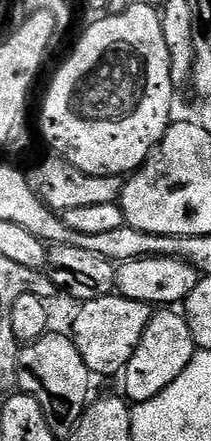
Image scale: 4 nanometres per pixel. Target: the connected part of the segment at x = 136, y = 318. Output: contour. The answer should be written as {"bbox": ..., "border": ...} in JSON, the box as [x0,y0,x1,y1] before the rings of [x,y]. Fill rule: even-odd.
{"bbox":[69,293,153,376],"border":[[[112,293],[105,297],[86,300],[75,315],[69,334],[81,353],[81,361],[91,370],[92,376],[118,376],[127,368],[127,362],[137,353],[137,345],[145,333],[153,314],[150,303],[133,301],[124,295]]]}

